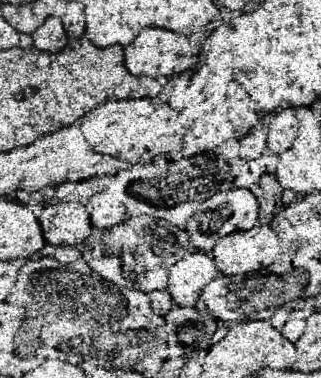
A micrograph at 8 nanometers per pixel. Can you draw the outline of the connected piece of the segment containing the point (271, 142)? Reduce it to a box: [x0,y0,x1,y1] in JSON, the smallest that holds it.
[267,112,297,154]

